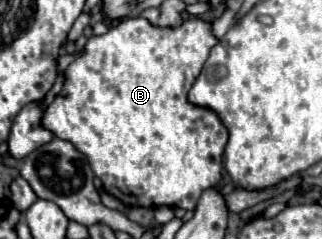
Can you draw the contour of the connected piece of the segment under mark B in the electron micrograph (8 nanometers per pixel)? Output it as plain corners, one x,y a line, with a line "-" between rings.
145,18
121,20
105,34
87,38
81,56
65,70
61,94
43,110
41,126
85,154
93,174
103,182
103,188
123,206
195,210
201,192
221,182
223,148
229,138
213,110
187,102
187,92
215,44
217,38
211,32
211,24
201,18
183,18
175,28
153,26

